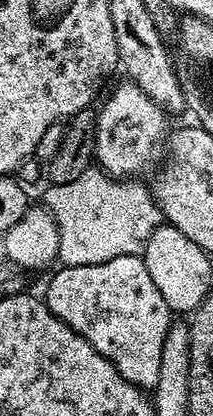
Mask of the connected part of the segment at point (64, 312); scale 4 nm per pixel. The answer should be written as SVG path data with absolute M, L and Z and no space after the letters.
M122 255L97 265L60 266L58 270L59 272L47 283L45 302L48 309L61 321L74 324L75 314L78 313L83 299L96 295L104 303L103 323L108 331L108 335L103 340L98 340L97 343L100 353L105 358L114 360L115 355L127 355L134 349L133 340L118 335L118 331L126 329L127 319L132 319L135 323L143 323L143 359L118 360L117 366L124 373L143 371L143 376L137 379L138 386L144 389L154 389L157 385L161 347L165 345L165 333L171 328L173 313L169 305L165 305L165 297L161 297L157 285L153 285L153 277L149 277L149 269L145 269L142 258L139 255Z

